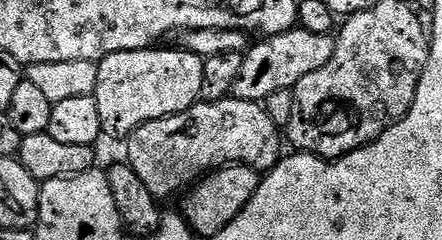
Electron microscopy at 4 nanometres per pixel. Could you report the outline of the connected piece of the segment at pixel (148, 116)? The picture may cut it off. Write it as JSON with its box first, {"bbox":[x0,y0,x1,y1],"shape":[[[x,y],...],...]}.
{"bbox":[94,46,204,138],"shape":[[[163,46],[142,48],[140,52],[118,52],[98,61],[94,98],[101,114],[103,136],[126,138],[145,122],[172,116],[192,108],[201,97],[204,57],[186,50],[170,52]]]}

